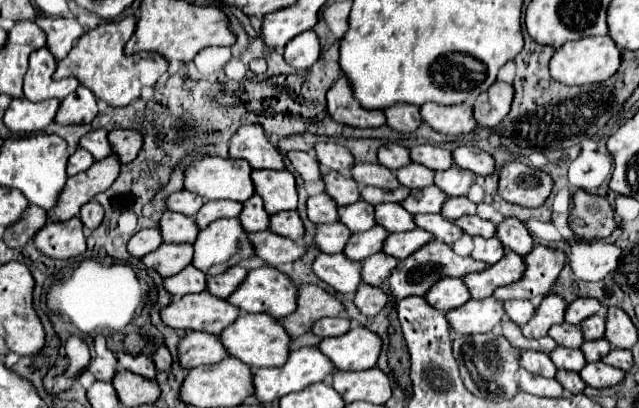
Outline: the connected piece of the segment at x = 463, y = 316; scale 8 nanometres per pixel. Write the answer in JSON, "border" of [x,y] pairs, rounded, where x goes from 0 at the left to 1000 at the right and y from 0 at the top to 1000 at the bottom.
{"border":[[[773,728],[745,738],[736,733],[717,757],[707,757],[698,767],[698,787],[707,811],[720,821],[739,821],[739,816],[767,816],[770,801],[782,792],[789,772],[789,752]]]}

